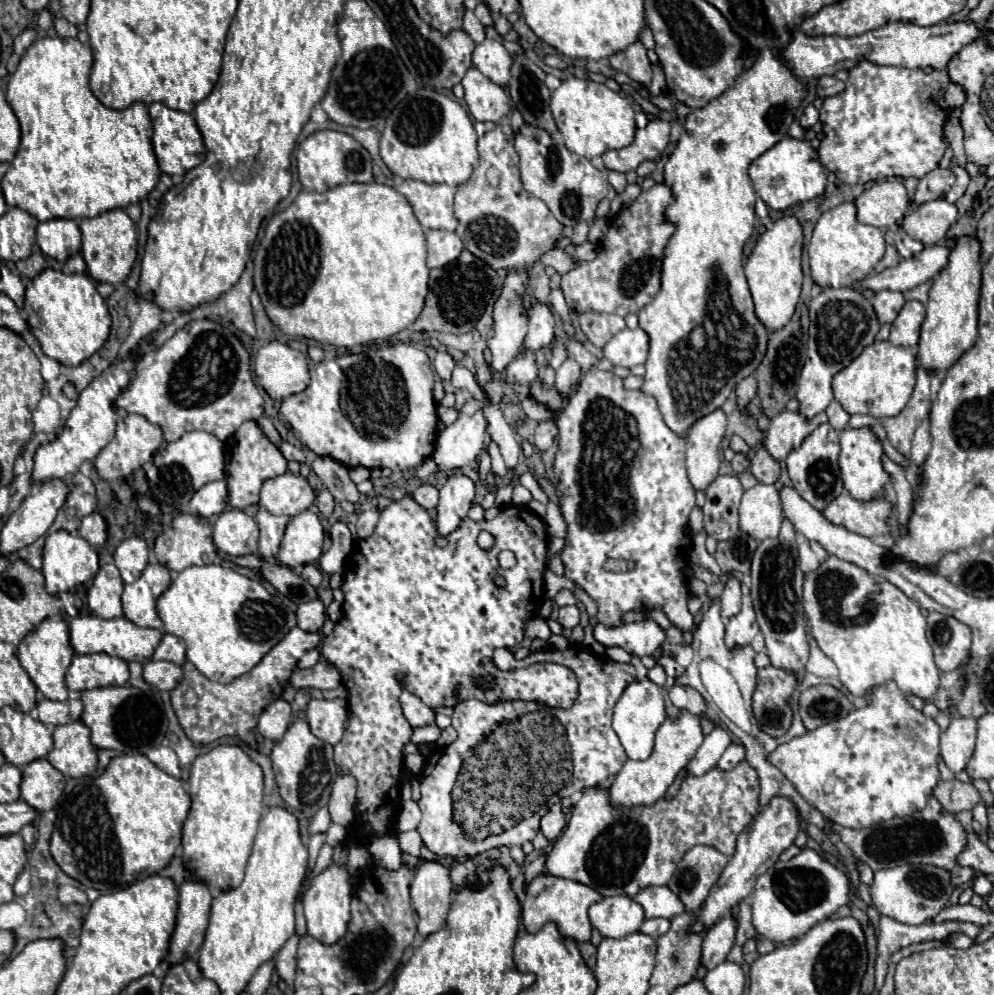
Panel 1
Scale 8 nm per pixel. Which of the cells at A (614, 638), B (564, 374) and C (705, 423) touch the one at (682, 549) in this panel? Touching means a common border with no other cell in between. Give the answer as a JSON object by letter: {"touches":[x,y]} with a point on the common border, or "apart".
{"A":{"touches":[608,625]},"B":{"touches":[576,387]},"C":{"touches":[686,467]}}

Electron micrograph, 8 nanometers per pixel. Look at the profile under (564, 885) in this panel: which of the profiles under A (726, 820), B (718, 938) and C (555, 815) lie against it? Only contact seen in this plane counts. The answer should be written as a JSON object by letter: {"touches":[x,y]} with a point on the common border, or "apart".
{"A":{"touches":[576,881]},"B":"apart","C":"apart"}

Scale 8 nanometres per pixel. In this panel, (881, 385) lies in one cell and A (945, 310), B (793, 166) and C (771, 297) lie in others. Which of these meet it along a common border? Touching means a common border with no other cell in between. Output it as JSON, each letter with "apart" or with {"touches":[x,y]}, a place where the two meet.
{"A":{"touches":[916,358]},"B":"apart","C":"apart"}

